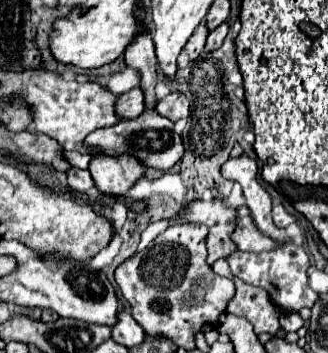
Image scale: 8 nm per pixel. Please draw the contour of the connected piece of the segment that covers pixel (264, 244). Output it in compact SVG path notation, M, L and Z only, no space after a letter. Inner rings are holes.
M250 215L238 217L238 227L232 235L234 243L248 253L262 253L262 251L272 251L274 247L280 247L278 241L274 241L272 237L264 235L252 221Z

